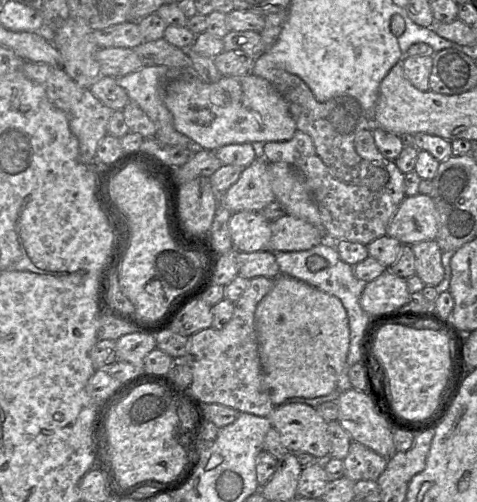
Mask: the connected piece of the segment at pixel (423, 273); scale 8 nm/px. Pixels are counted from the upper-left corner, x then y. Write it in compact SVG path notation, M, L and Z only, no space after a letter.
M435 240L411 245L416 259L416 275L429 286L437 286L444 278L442 251Z

